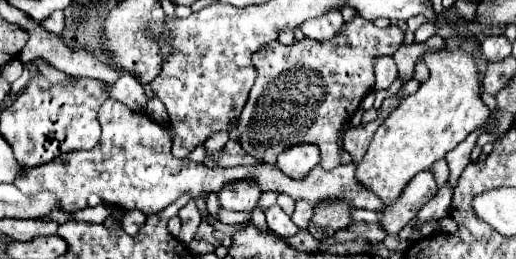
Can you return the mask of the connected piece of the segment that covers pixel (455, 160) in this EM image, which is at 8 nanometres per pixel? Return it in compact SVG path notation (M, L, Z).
M484 129L474 131L466 141L462 141L456 149L452 149L452 151L446 155L446 163L448 163L448 167L450 167L450 175L448 175L448 183L450 183L450 187L454 187L454 185L458 183L460 173L462 173L464 167L470 163L468 155L470 155L470 151L474 149L476 139L478 139L482 133L484 133Z

